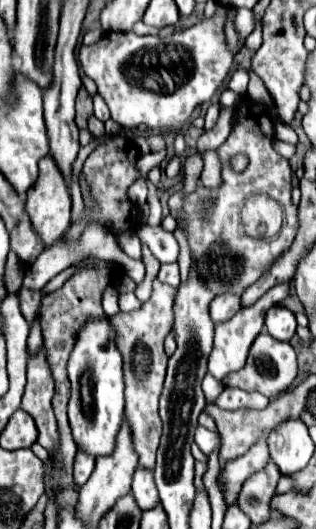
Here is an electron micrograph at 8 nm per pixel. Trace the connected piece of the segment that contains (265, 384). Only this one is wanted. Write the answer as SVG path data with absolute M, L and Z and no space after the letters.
M260 332L258 338L254 340L252 348L250 348L246 366L244 366L242 370L234 372L234 374L228 374L222 384L224 384L224 386L242 388L242 390L246 390L246 392L260 392L260 394L264 394L266 398L274 398L274 396L278 396L280 392L288 390L288 386L292 384L292 380L296 378L296 374L298 374L298 362L296 362L296 352L294 352L294 348L292 348L288 342L274 340L270 334Z

